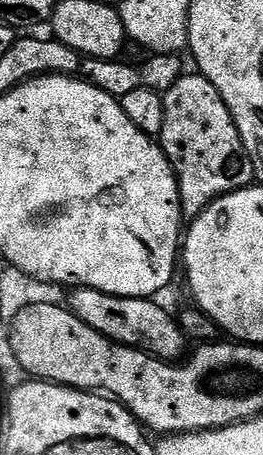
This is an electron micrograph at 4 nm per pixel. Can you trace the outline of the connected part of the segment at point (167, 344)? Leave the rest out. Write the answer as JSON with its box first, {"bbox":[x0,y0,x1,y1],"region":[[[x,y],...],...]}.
{"bbox":[68,288,188,362],"region":[[[76,288],[69,293],[68,307],[80,322],[92,326],[100,334],[107,336],[120,344],[130,348],[140,348],[157,356],[160,360],[178,362],[187,355],[188,337],[178,325],[175,313],[161,308],[154,298],[124,298],[123,296],[109,296],[100,290],[91,288]]]}

